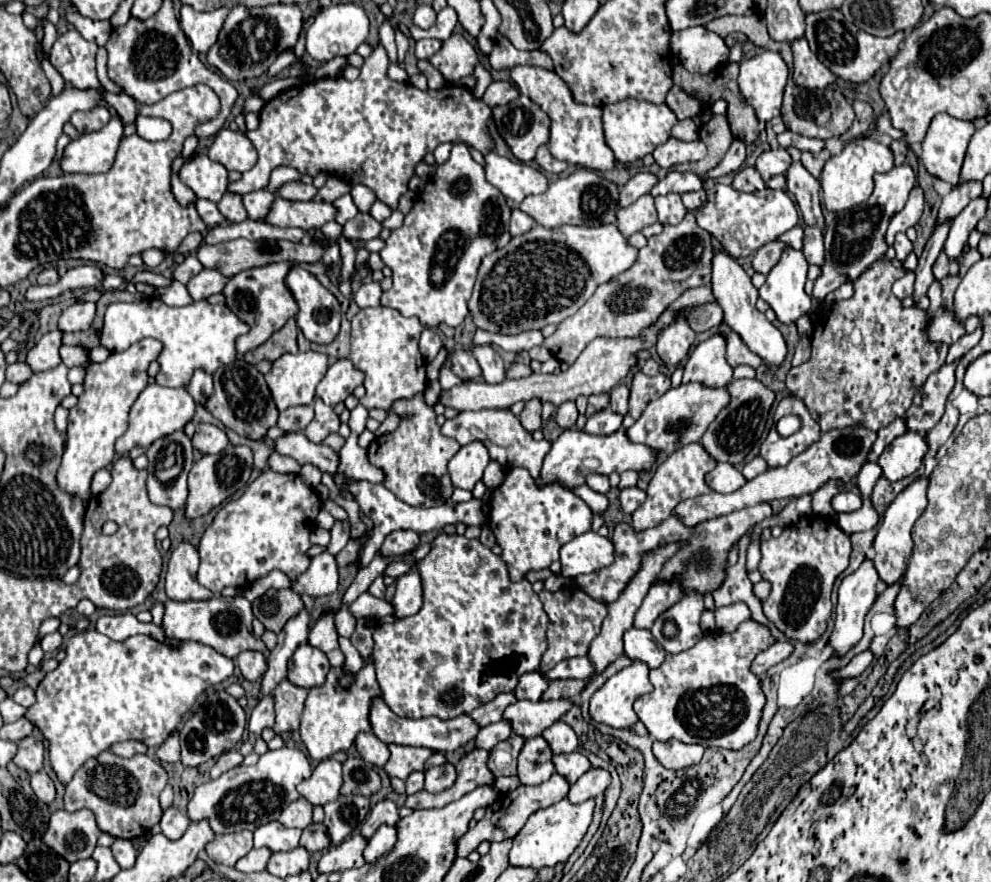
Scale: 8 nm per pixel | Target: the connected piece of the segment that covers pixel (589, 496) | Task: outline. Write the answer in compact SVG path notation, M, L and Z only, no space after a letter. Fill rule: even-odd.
M581 485L579 489L573 489L573 493L575 493L577 497L581 497L581 499L591 507L591 511L593 511L593 513L601 513L601 511L605 511L605 509L607 509L607 505L609 505L605 495L601 495L601 493L597 493L597 491L589 489L587 485Z

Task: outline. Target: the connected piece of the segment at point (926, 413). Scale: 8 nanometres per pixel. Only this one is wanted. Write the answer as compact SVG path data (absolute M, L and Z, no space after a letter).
M943 365L931 373L921 391L915 395L903 421L907 431L929 433L941 419L947 403L947 395L955 385L955 365Z

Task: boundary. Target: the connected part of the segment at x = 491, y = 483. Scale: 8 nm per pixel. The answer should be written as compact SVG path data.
M489 463L487 469L485 469L485 475L483 475L483 481L485 481L485 485L487 485L489 489L497 489L497 487L505 481L505 473L501 471L499 465Z

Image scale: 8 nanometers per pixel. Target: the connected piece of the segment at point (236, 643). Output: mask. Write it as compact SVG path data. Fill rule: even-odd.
M213 597L209 601L167 601L164 605L162 627L167 639L191 639L211 645L225 657L237 657L241 651L267 651L265 643L253 635L252 605L245 597Z

